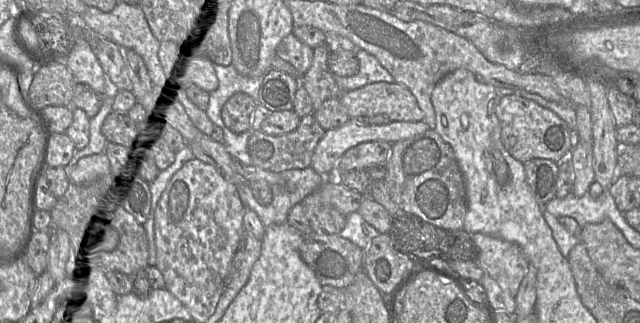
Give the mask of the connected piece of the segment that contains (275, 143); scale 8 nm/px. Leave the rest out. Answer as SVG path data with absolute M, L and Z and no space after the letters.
M313 113L301 117L299 126L286 134L273 136L261 130L253 131L248 140L248 153L252 165L275 173L310 167L313 152L324 134L325 130L317 122Z

